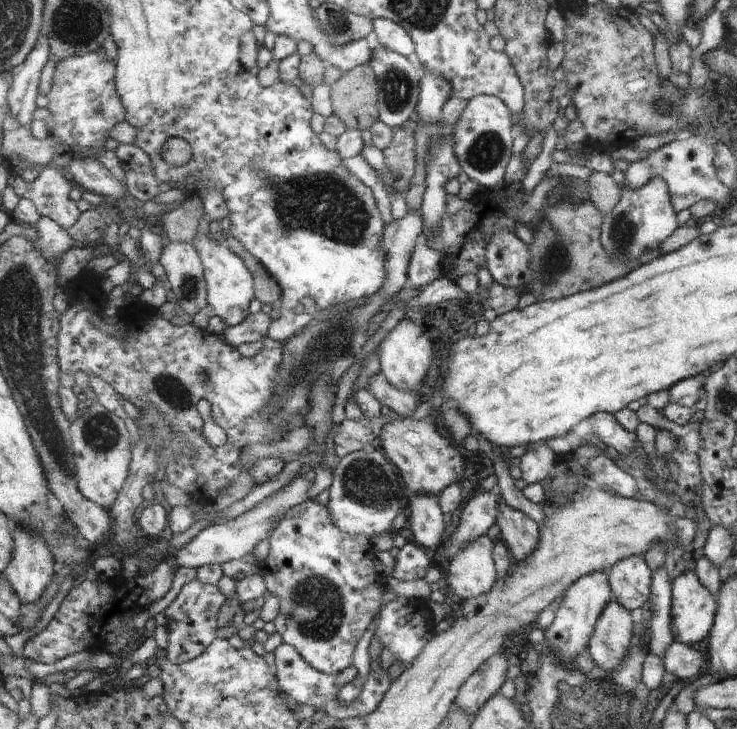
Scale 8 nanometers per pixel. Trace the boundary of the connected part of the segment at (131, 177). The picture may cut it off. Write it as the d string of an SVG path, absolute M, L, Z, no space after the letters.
M120 144L115 150L125 171L131 194L138 203L156 200L160 192L160 180L152 156L136 144Z

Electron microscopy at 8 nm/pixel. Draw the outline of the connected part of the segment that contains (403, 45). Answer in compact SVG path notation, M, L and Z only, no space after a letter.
M378 17L375 19L375 33L377 40L410 58L417 57L416 40L410 36L408 30L399 22L392 19Z

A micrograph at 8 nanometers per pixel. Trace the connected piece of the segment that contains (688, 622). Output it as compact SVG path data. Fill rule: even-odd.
M694 570L678 573L674 583L673 631L680 643L694 646L708 636L716 604Z

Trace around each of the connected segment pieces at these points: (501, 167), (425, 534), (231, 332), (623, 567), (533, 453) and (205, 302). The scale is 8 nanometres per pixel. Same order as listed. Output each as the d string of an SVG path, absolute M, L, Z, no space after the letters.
M486 94L472 98L465 109L466 112L464 112L462 120L457 122L455 128L456 154L460 158L464 172L470 179L478 182L482 189L497 191L497 186L499 190L505 183L506 170L508 170L508 164L510 164L514 154L514 140L519 133L518 124L515 122L516 115L502 98Z
M413 492L409 497L411 516L408 523L417 542L437 551L442 542L445 542L444 534L447 526L439 496Z
M265 308L260 313L252 313L250 318L242 324L229 326L222 336L226 342L236 347L242 344L252 344L258 340L264 341L268 337L268 330L272 322L274 318L271 316L271 311Z
M630 556L610 570L615 598L633 613L644 609L653 596L654 571L646 556Z
M548 444L527 445L526 452L521 456L520 467L528 485L544 482L552 476L557 463L556 454Z
M170 242L164 248L161 264L165 267L168 280L171 284L173 300L185 312L196 316L210 307L208 282L206 280L206 270L202 256L198 248L193 243Z

